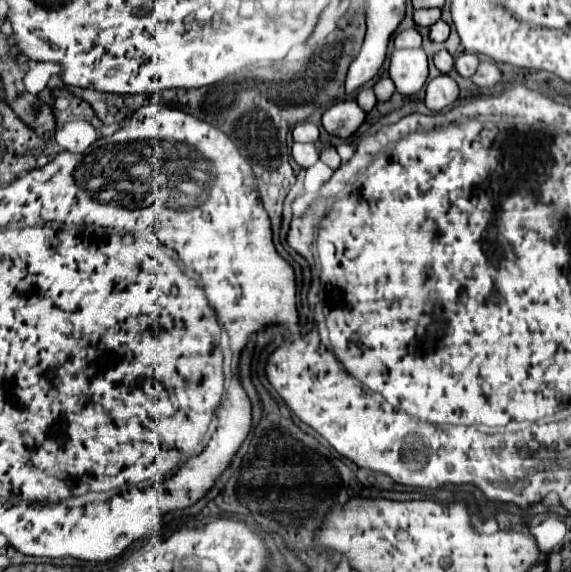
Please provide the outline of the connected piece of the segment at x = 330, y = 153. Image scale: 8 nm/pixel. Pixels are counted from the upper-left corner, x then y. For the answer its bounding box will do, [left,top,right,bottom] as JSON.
[321,147,341,171]

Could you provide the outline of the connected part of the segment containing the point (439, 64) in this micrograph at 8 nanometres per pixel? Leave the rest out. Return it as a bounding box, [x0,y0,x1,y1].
[433,49,453,73]

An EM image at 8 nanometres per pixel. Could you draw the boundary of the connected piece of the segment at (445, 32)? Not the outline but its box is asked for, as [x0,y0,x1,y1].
[429,21,449,43]

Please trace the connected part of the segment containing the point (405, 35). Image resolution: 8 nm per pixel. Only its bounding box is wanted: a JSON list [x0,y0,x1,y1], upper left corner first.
[395,29,421,49]

